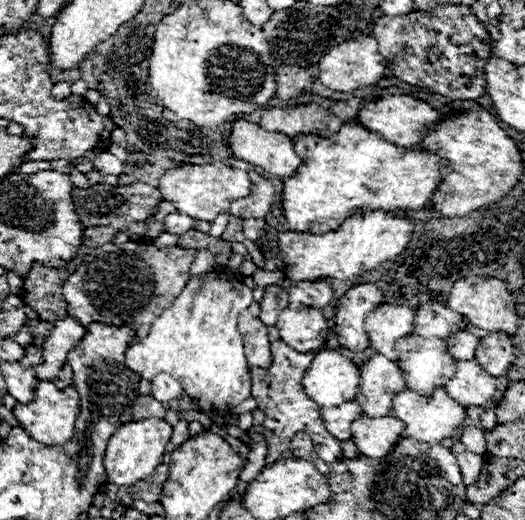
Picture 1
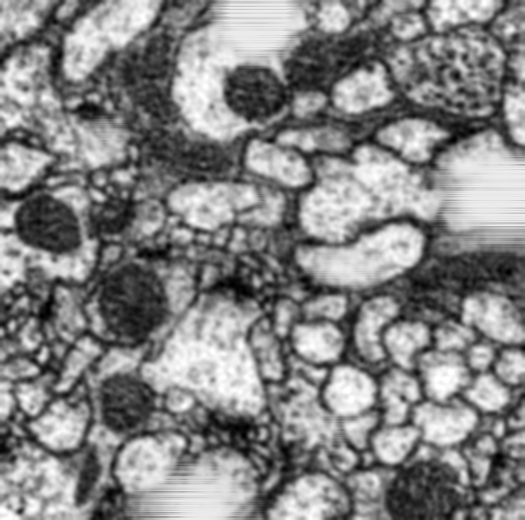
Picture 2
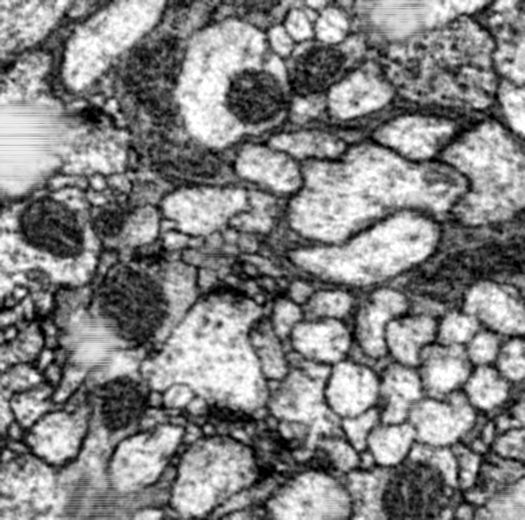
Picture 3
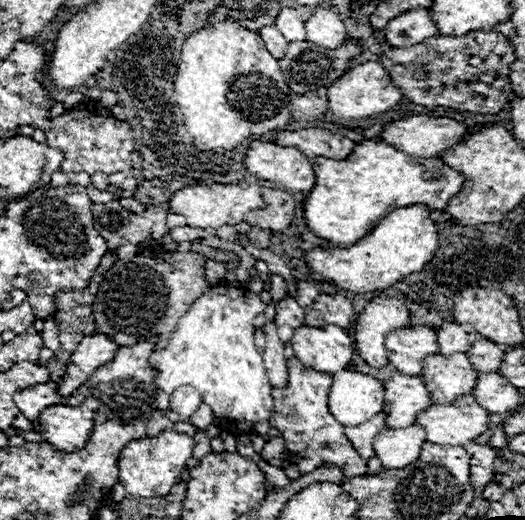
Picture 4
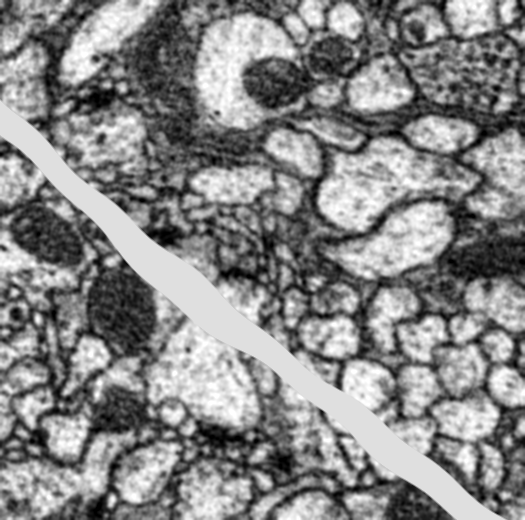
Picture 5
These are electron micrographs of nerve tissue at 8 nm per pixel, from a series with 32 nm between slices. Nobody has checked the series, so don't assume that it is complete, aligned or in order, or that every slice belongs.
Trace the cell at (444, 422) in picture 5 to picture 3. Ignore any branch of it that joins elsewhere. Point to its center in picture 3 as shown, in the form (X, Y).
(446, 424)

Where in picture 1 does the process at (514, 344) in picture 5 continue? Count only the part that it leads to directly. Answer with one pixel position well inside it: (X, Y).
(463, 347)

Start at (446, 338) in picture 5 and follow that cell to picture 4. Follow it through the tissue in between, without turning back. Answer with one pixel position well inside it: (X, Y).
(406, 349)

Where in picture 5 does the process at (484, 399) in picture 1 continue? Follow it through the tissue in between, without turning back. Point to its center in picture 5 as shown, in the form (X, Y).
(508, 385)

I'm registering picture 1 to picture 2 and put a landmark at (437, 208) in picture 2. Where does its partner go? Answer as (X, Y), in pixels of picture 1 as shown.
(433, 190)

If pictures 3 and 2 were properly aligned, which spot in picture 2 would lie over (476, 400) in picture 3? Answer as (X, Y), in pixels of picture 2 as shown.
(483, 404)

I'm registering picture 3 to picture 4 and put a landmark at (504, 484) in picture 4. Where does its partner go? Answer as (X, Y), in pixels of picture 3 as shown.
(489, 489)

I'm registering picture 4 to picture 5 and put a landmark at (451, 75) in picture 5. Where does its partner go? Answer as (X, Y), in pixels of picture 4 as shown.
(441, 74)

